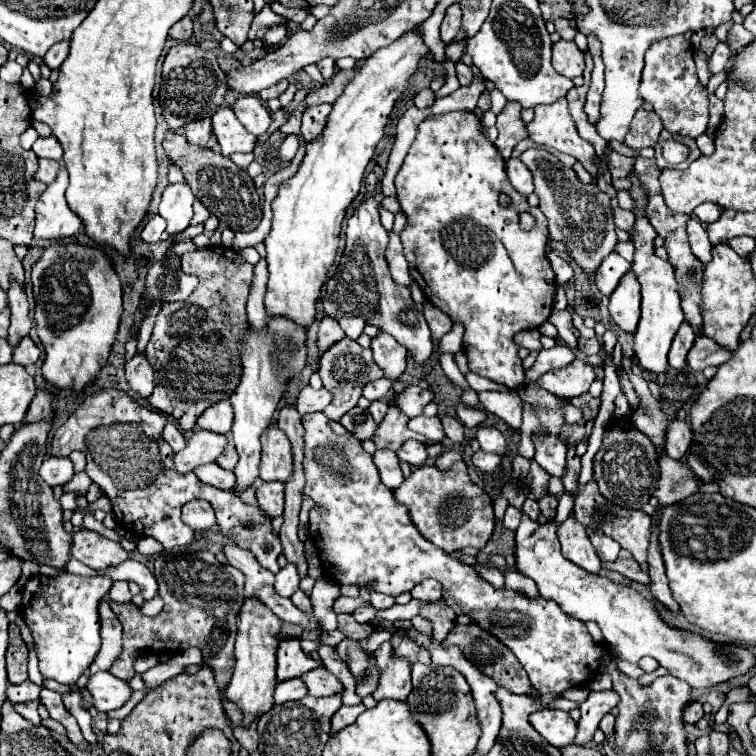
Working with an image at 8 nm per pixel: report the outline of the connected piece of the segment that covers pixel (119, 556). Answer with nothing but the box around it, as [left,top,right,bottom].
[71,529,129,571]

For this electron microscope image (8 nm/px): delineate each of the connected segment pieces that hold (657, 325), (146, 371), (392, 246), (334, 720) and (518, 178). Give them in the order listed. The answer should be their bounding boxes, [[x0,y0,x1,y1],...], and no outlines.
[[627,169,685,373],[125,355,153,399],[385,231,413,285],[331,703,365,733],[507,159,535,195]]

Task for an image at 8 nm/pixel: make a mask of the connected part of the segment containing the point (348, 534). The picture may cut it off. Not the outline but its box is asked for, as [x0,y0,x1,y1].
[303,413,609,695]

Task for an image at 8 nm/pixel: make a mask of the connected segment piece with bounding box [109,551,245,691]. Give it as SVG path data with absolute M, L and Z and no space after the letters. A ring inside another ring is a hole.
M179 551L157 557L155 575L159 593L165 601L165 607L157 617L135 619L131 617L131 607L125 607L125 603L111 603L111 609L123 627L123 651L109 667L109 673L117 679L129 681L135 675L133 661L143 653L143 649L151 649L155 655L159 655L179 653L187 647L199 647L203 649L203 659L215 669L215 679L221 691L225 691L233 675L233 635L237 633L237 615L245 601L243 573L239 573L229 563L219 563L211 551ZM217 623L221 629L221 643L213 643L211 639Z

